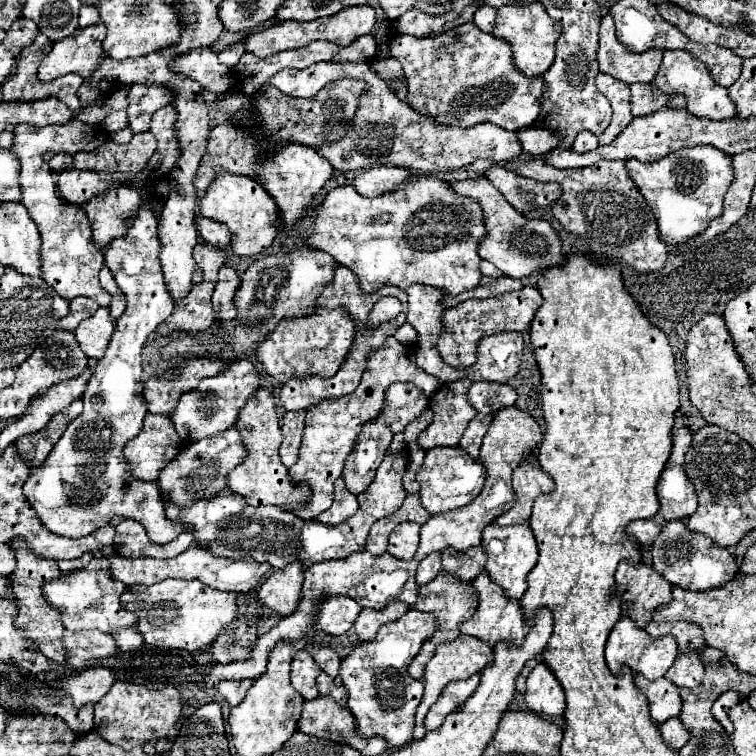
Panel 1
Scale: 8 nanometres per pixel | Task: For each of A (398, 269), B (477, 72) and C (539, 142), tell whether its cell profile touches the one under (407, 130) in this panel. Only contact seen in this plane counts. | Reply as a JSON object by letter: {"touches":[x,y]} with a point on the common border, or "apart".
{"A":{"touches":[428,173]},"B":{"touches":[456,126]},"C":{"touches":[520,143]}}

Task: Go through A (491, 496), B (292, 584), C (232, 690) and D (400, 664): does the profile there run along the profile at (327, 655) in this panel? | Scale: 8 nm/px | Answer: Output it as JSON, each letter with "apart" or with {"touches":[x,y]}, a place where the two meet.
{"A":"apart","B":"apart","C":"apart","D":{"touches":[339,673]}}

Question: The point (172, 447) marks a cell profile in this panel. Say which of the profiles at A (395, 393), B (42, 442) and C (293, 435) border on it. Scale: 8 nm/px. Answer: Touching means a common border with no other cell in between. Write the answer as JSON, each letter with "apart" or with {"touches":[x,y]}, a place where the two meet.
{"A":"apart","B":"apart","C":"apart"}

